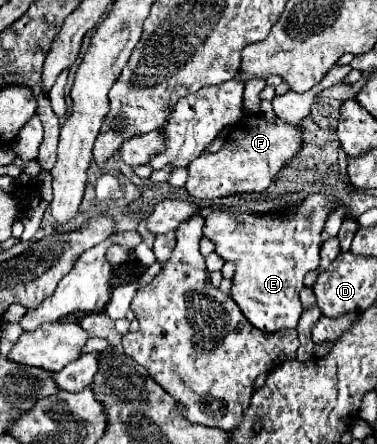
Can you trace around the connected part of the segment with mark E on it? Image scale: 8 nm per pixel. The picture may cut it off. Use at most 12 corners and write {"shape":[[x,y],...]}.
{"shape":[[336,198],[286,214],[212,210],[234,302],[262,332],[296,328]]}

